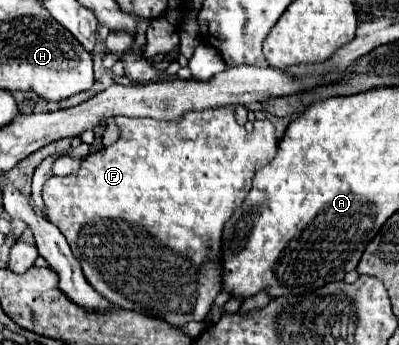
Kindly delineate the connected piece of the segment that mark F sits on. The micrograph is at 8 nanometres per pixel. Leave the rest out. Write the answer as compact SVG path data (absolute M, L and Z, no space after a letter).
M216 107L216 109L206 109L206 111L190 111L182 121L178 123L168 123L168 121L154 121L154 119L132 119L132 117L116 117L116 123L122 131L120 139L104 149L98 149L90 155L86 155L80 163L78 173L66 175L66 177L50 177L44 187L42 187L42 199L46 205L46 215L50 221L62 231L66 237L74 257L80 261L82 271L86 281L108 301L120 305L122 309L138 311L150 317L158 317L168 321L170 325L186 325L190 321L204 321L206 315L210 313L210 307L218 293L222 291L222 229L224 223L232 217L234 209L244 201L248 191L252 189L252 177L254 173L268 165L276 151L278 151L278 141L274 137L274 125L270 121L260 121L258 129L248 133L244 127L240 127L234 119L234 107Z

